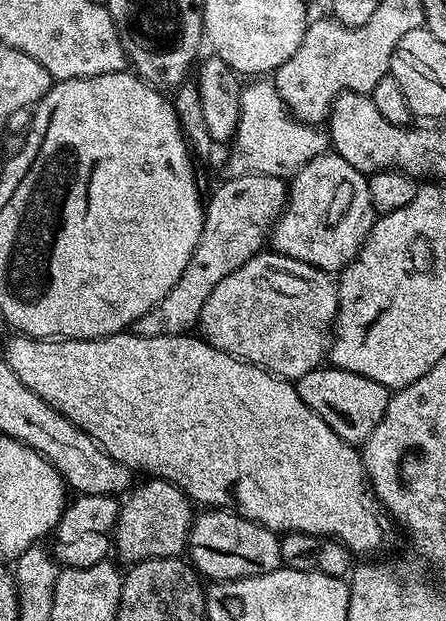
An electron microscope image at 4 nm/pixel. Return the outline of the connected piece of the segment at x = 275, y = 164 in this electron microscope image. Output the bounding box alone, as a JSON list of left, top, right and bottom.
[227,79,328,179]

